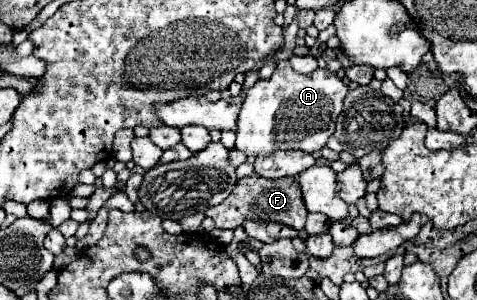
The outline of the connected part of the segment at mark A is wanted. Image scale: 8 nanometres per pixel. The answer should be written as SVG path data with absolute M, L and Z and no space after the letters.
M279 61L269 79L257 81L247 91L237 121L239 133L235 149L245 155L269 155L279 149L319 151L333 135L347 91L349 87L327 69L315 69L309 75L301 75L291 69L289 61Z

